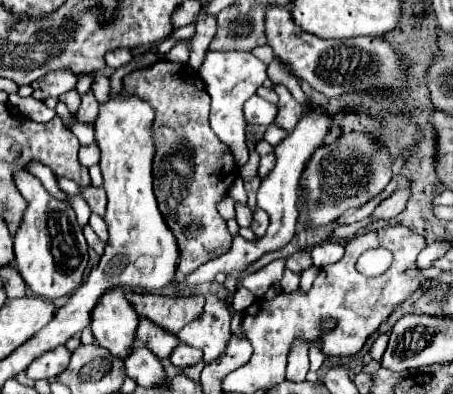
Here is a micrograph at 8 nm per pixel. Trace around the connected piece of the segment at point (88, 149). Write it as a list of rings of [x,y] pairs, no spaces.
[[[89,144],[89,146],[83,146],[79,150],[79,162],[81,166],[85,168],[91,168],[95,164],[99,164],[99,148],[95,144]]]

